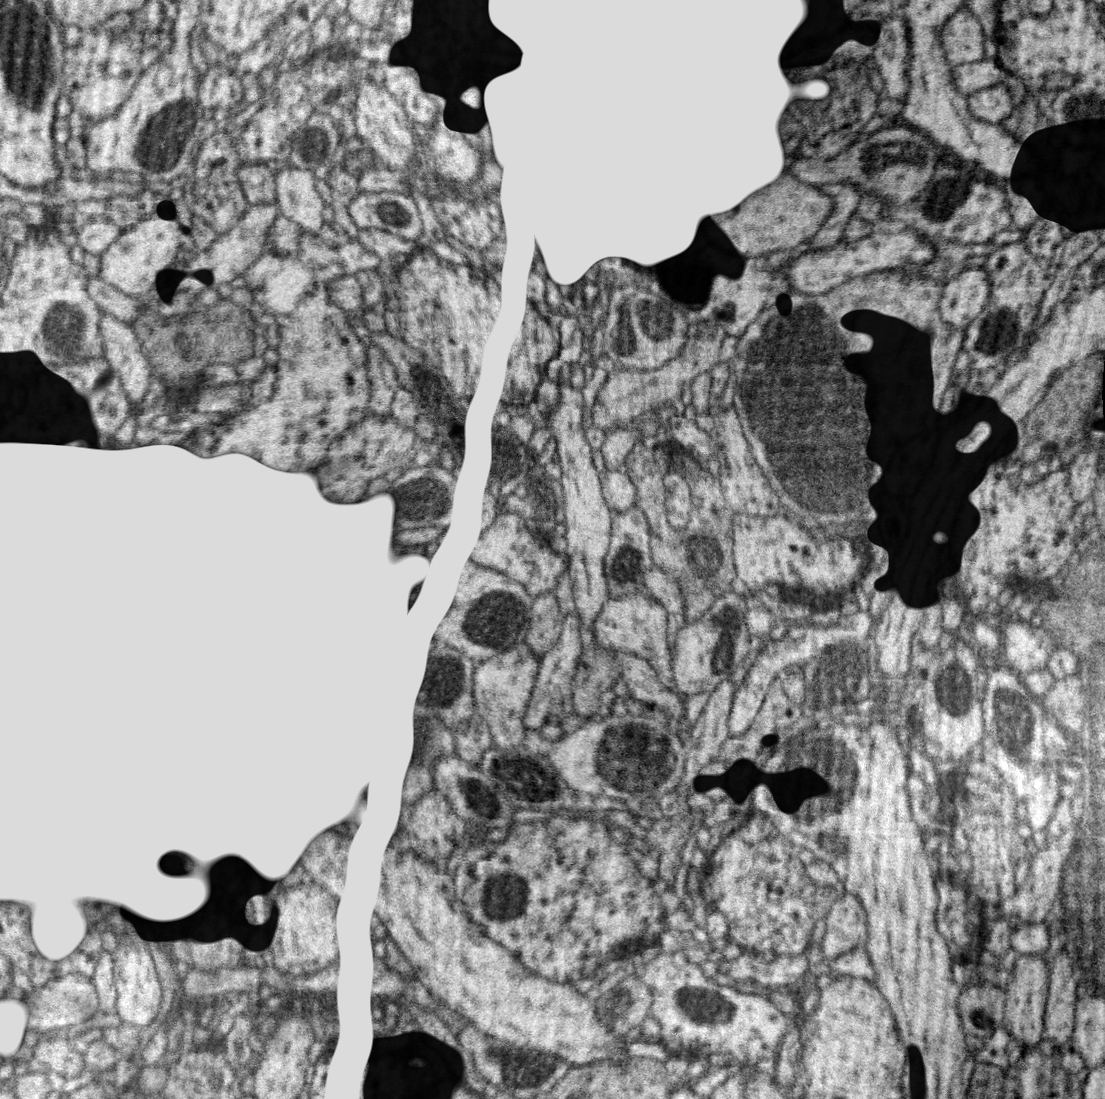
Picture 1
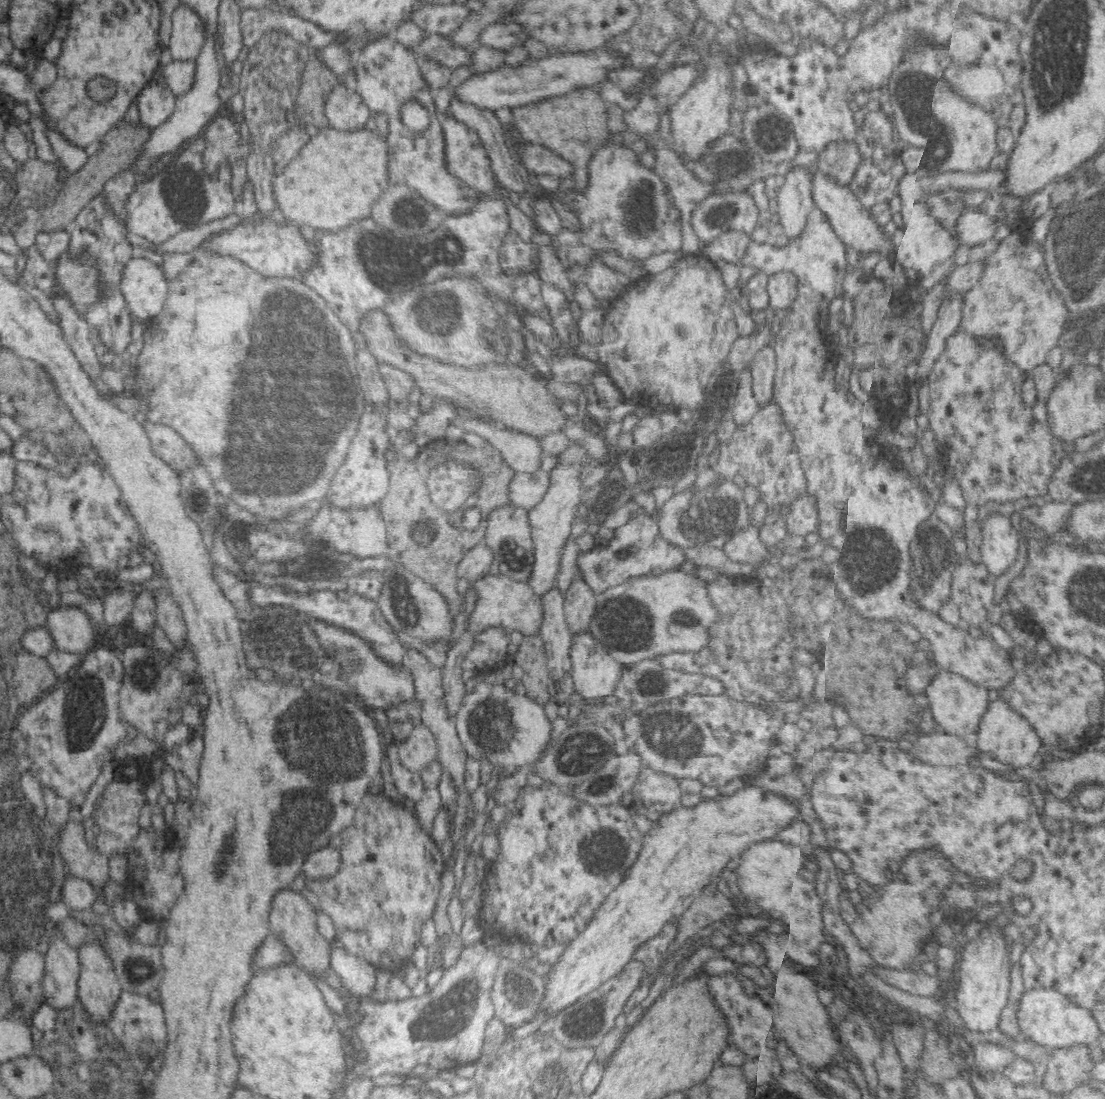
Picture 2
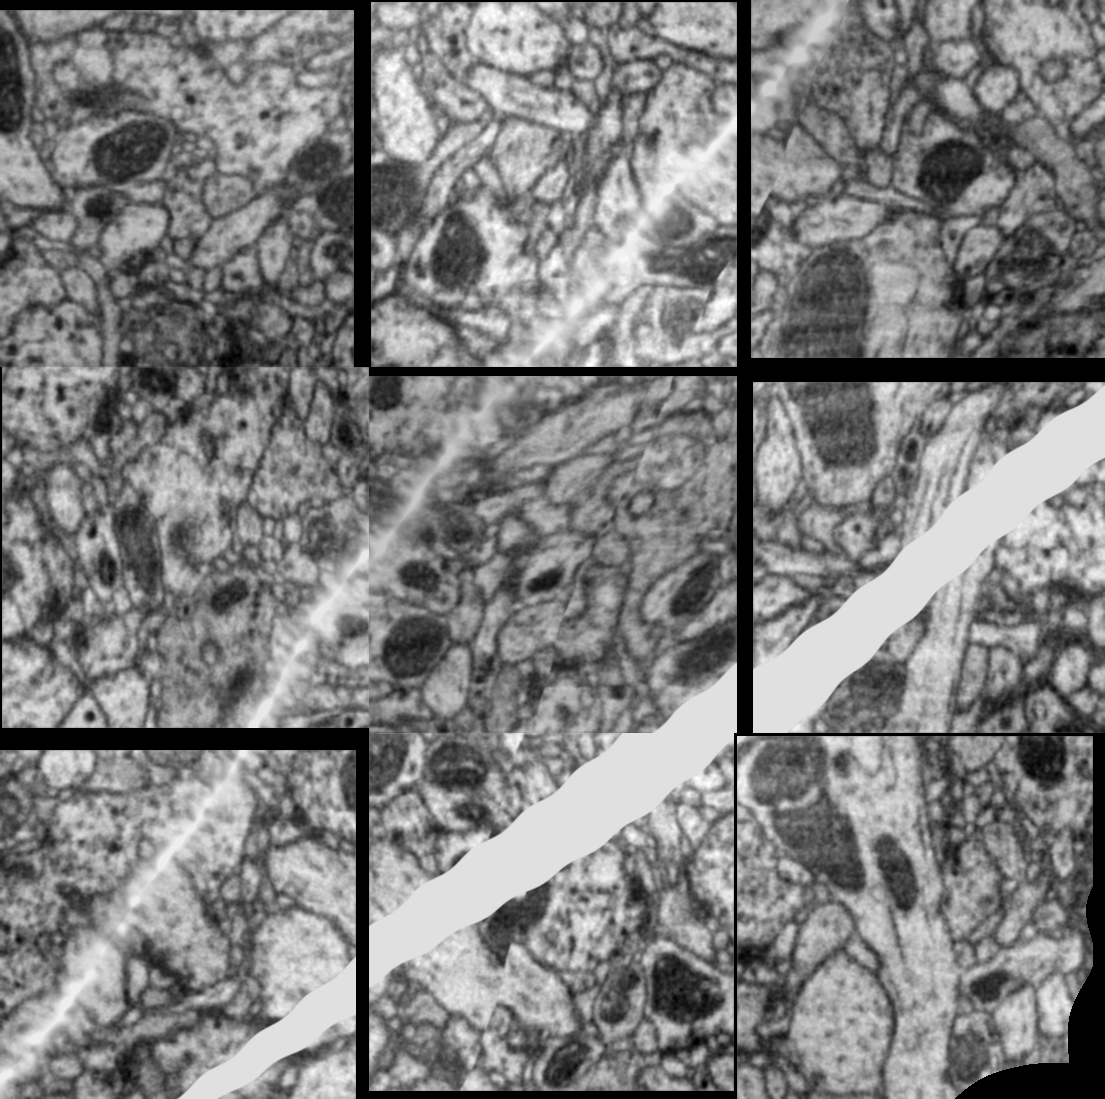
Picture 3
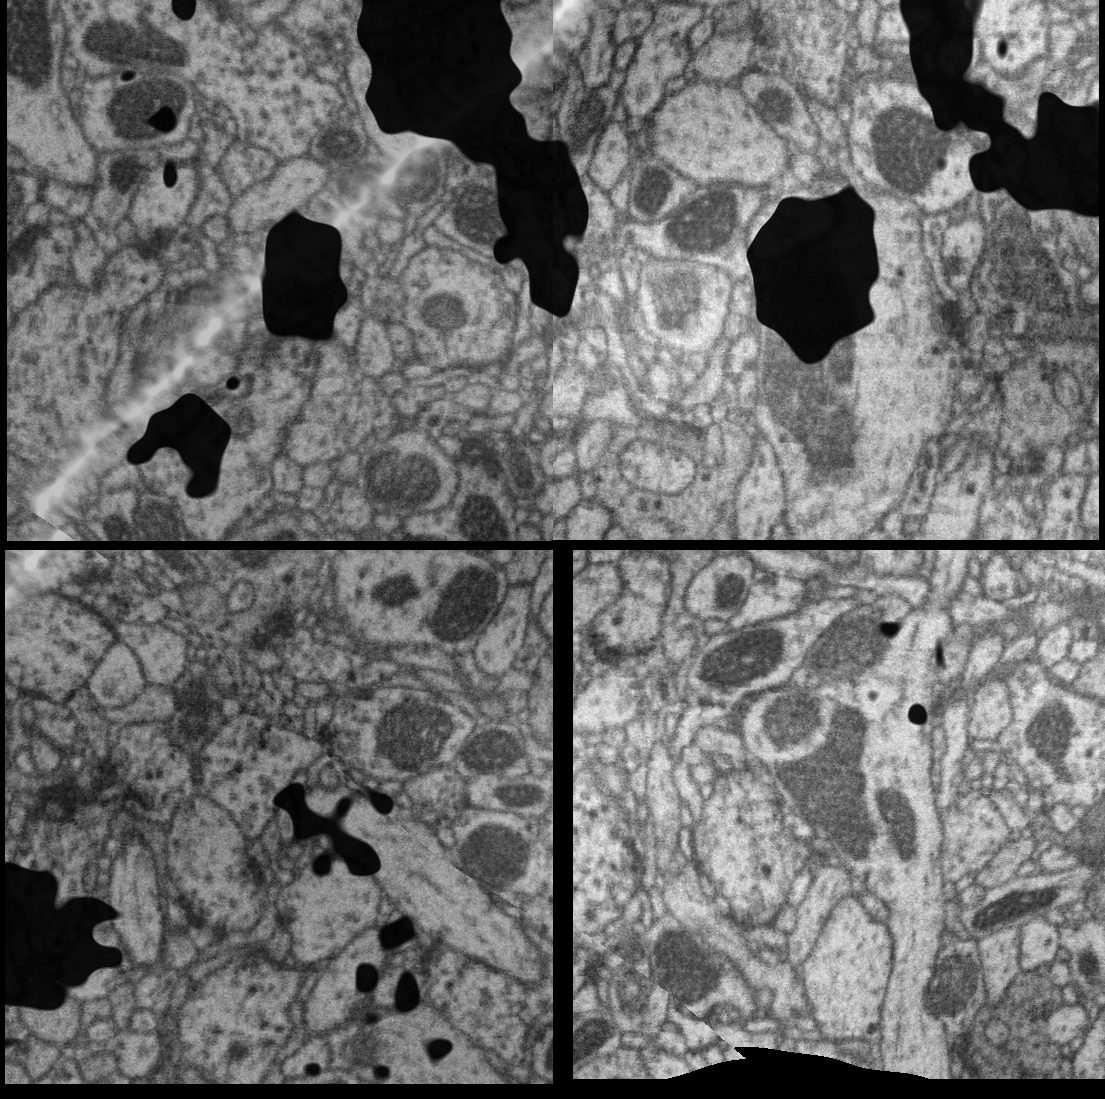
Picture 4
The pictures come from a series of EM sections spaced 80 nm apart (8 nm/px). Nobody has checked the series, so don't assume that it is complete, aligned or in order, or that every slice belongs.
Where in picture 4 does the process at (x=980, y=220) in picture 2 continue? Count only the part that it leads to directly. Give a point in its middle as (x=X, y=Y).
(x=71, y=200)

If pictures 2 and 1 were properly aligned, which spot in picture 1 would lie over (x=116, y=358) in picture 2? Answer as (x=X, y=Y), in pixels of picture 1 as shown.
(x=979, y=365)

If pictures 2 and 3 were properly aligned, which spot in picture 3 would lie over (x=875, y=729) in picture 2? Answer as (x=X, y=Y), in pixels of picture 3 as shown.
(x=186, y=754)

